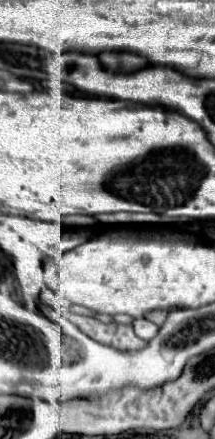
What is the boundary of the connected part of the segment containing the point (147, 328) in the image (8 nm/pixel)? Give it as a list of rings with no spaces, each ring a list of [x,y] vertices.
[[[140,318],[140,320],[134,320],[134,332],[136,332],[138,338],[142,338],[142,340],[148,342],[148,340],[152,338],[152,334],[158,332],[158,326],[152,324],[152,322],[146,320],[146,318]]]

